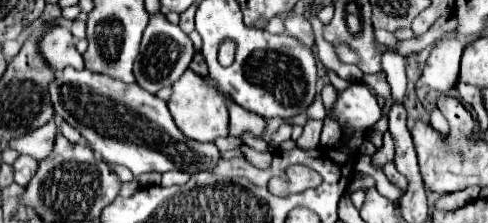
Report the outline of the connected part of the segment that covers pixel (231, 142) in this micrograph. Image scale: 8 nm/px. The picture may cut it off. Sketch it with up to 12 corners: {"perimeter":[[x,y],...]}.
{"perimeter":[[240,137],[218,139],[220,151],[238,149],[244,145]]}

